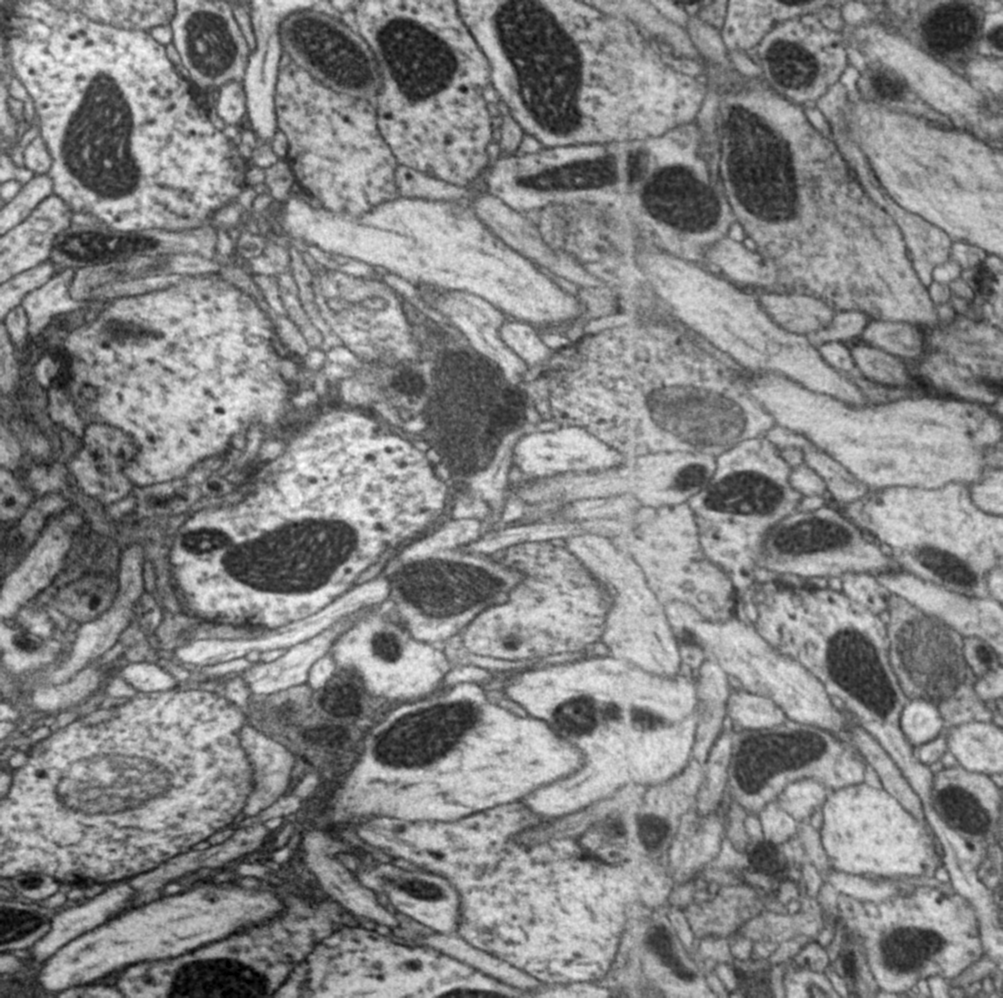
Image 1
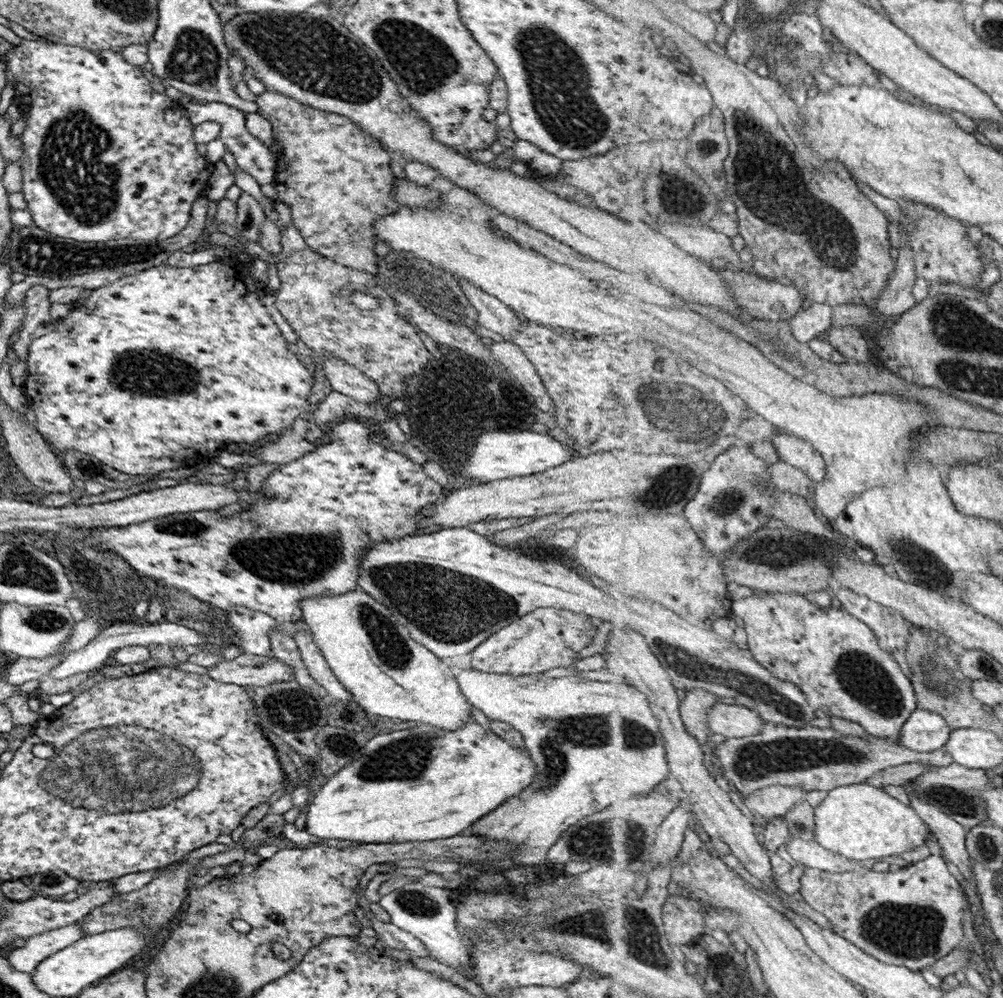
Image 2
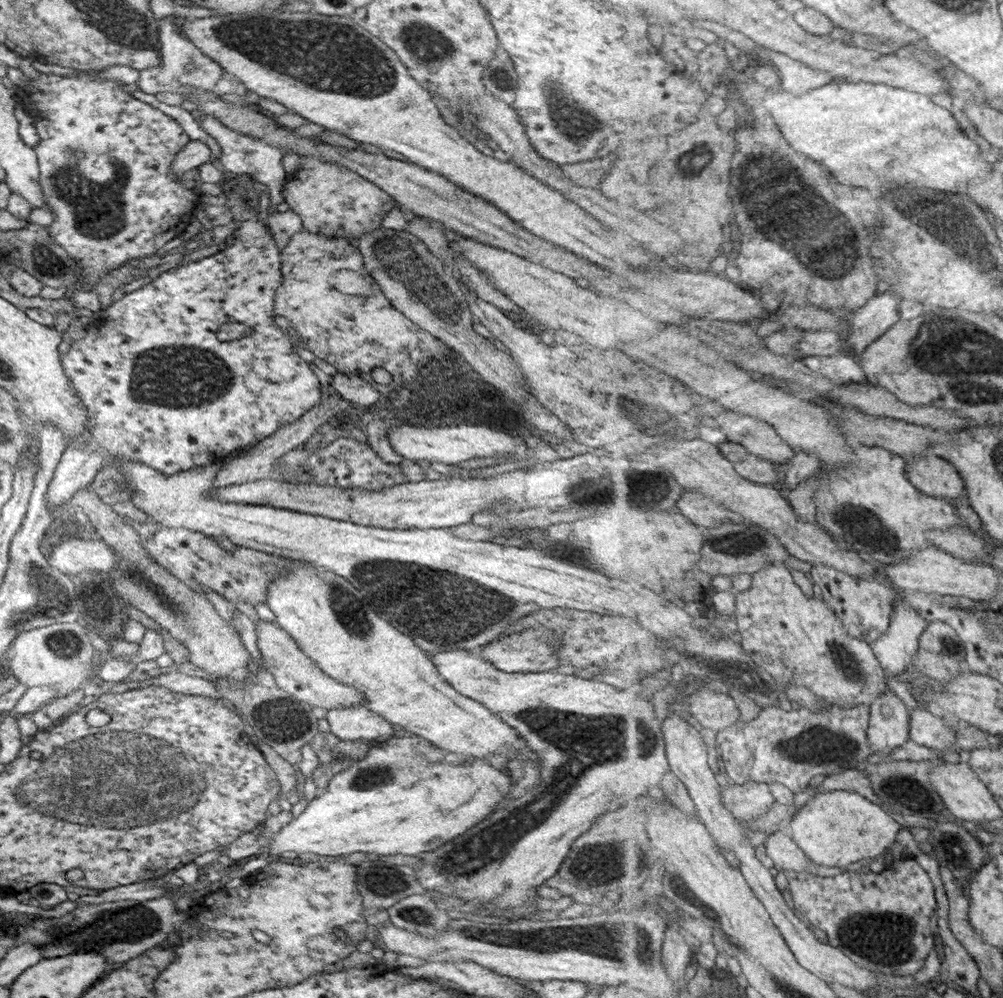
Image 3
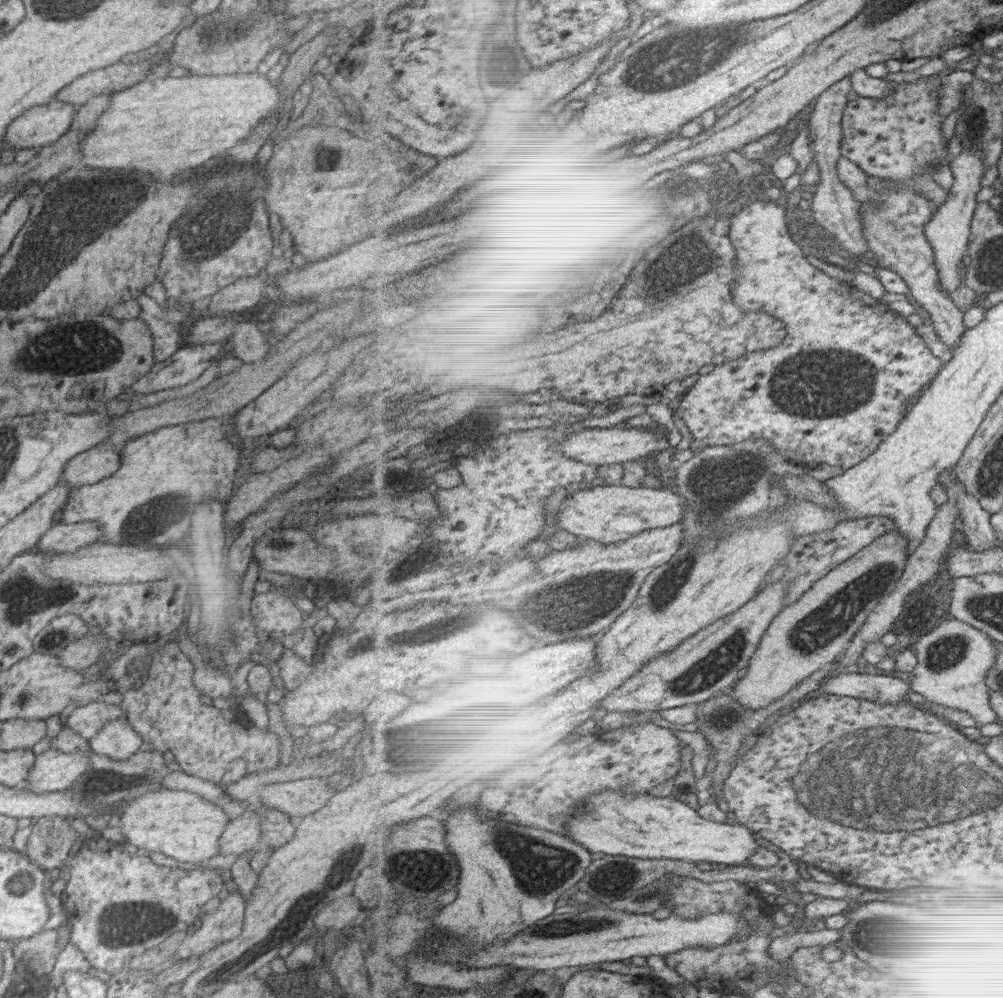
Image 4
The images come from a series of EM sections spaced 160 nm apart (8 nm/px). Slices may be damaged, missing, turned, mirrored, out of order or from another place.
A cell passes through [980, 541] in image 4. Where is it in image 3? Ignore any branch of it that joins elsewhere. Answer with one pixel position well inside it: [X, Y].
[155, 384]

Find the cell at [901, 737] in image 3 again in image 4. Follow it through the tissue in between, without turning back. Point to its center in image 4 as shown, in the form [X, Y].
[114, 739]

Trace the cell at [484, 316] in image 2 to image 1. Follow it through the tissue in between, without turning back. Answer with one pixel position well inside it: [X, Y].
[522, 340]

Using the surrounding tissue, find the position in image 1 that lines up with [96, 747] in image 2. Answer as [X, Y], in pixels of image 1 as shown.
[83, 766]

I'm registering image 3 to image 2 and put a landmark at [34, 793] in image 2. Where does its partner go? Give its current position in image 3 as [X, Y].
[29, 802]

